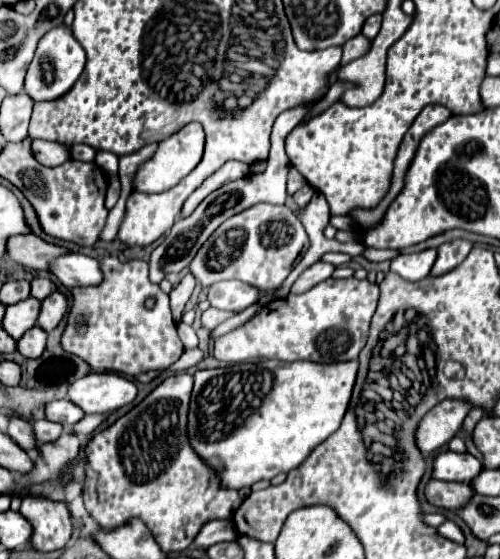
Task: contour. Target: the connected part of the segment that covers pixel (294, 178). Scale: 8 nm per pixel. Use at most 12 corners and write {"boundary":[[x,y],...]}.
{"boundary":[[295,167],[289,169],[287,193],[295,195],[305,185],[303,175]]}

